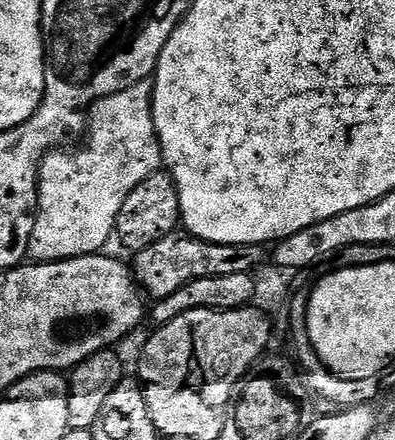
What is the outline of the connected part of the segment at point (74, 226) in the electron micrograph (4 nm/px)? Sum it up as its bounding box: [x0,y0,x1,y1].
[28,79,164,263]

